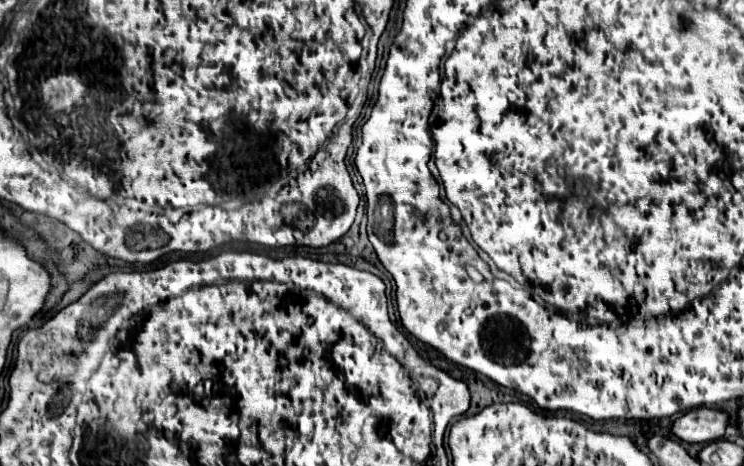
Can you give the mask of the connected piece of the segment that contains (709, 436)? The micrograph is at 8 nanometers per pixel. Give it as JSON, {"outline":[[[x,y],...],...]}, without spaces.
{"outline":[[[696,408],[680,416],[674,422],[672,432],[684,442],[714,442],[724,438],[728,426],[728,412],[718,408]]]}

